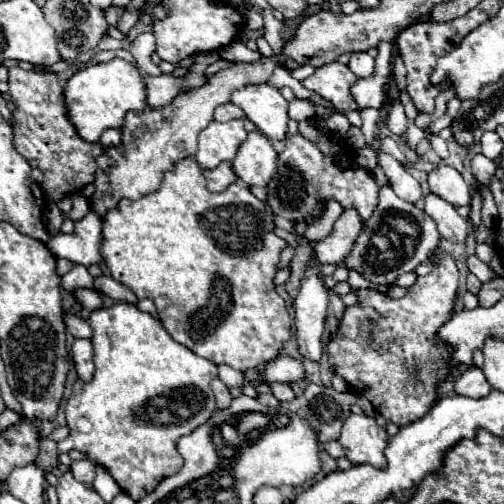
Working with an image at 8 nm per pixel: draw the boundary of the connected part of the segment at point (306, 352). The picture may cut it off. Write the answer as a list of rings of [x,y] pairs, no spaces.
[[[313,251],[299,285],[299,293],[295,297],[295,327],[297,327],[297,343],[303,357],[315,361],[321,357],[323,351],[321,337],[325,331],[327,303],[329,303],[329,293],[323,283],[321,263],[317,261]]]

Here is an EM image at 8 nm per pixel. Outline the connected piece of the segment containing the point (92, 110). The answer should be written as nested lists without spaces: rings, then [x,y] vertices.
[[[115,57],[111,61],[95,63],[77,71],[67,81],[65,103],[69,109],[69,119],[77,127],[77,133],[85,141],[97,143],[105,129],[121,129],[129,111],[141,113],[147,107],[147,89],[139,67],[131,61]]]

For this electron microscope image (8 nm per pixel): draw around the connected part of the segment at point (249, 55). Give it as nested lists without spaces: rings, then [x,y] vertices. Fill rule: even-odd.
[[[235,41],[235,43],[231,43],[231,45],[227,45],[227,47],[223,47],[221,51],[219,51],[219,55],[223,57],[223,59],[227,59],[227,61],[239,61],[239,63],[257,63],[261,57],[259,57],[259,53],[253,53],[253,51],[249,51],[243,43],[239,43],[239,41]]]

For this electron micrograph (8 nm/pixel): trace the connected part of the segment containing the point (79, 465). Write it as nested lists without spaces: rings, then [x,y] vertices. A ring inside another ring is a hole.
[[[73,461],[71,463],[71,473],[75,475],[77,481],[91,487],[93,479],[95,479],[95,465],[91,461]]]

